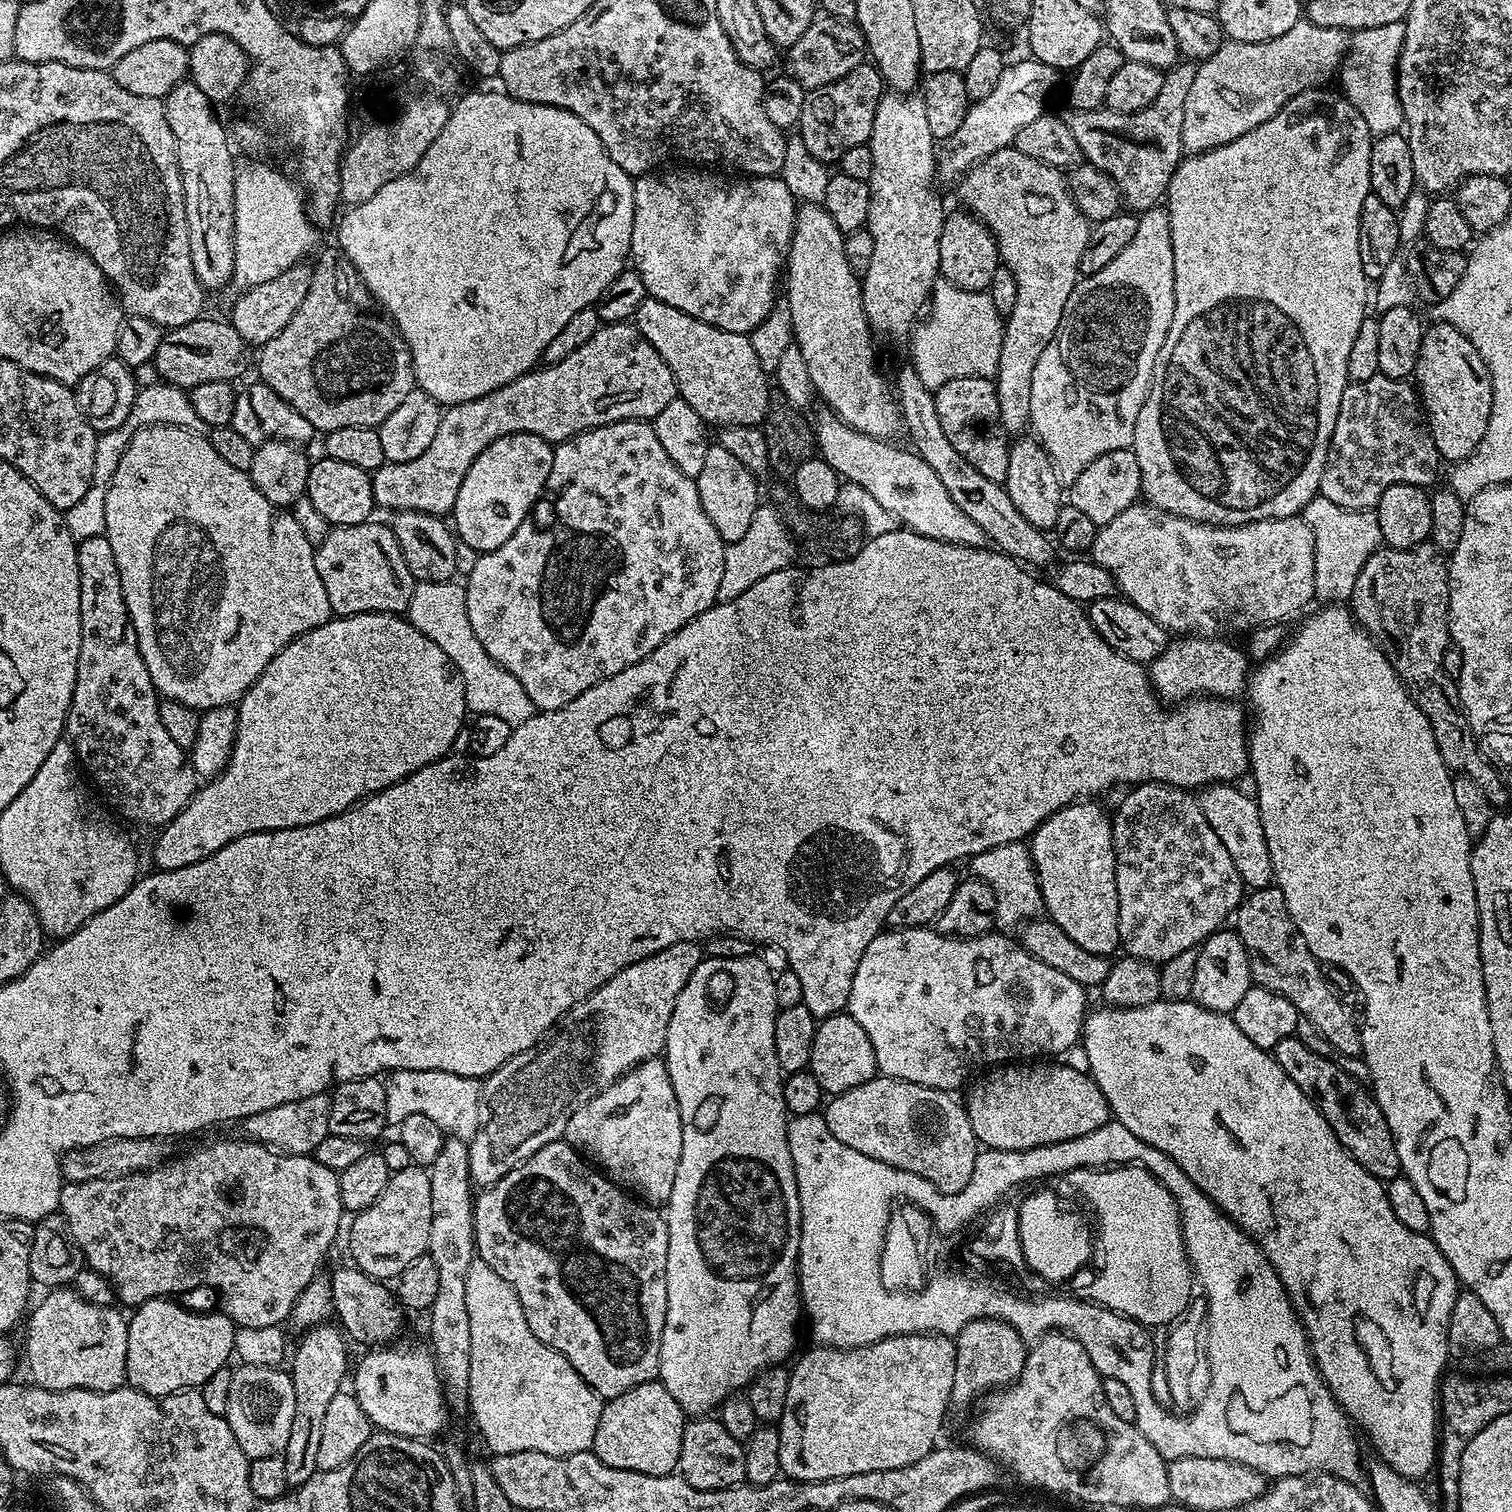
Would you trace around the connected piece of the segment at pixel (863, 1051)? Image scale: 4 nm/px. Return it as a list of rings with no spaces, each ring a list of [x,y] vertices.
[[[847,1011],[828,1016],[817,1023],[808,1068],[814,1078],[818,1078],[818,1086],[822,1086],[829,1097],[841,1096],[846,1090],[854,1090],[854,1086],[862,1086],[878,1075],[874,1046],[870,1038],[866,1038],[866,1030],[862,1030],[862,1026],[858,1026],[856,1019]]]

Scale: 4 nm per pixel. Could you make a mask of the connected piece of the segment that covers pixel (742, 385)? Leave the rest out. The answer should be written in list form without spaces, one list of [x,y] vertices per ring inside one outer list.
[[[646,298],[642,306],[638,306],[634,317],[636,329],[648,339],[662,354],[666,366],[676,379],[676,391],[679,399],[684,400],[694,409],[694,414],[704,420],[705,425],[713,426],[760,426],[768,415],[770,403],[769,377],[759,364],[758,355],[754,352],[749,337],[743,332],[727,332],[715,328],[712,324],[702,322],[674,306],[666,306],[666,302]]]

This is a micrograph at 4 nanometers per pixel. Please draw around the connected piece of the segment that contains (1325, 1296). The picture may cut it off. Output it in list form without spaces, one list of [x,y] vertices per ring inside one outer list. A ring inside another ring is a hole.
[[[1155,1000],[1152,1004],[1137,1008],[1101,1007],[1101,1012],[1089,1011],[1084,1018],[1082,1043],[1090,1058],[1088,1075],[1102,1090],[1108,1103],[1109,1113],[1130,1134],[1142,1138],[1154,1150],[1162,1150],[1206,1194],[1221,1208],[1240,1229],[1264,1251],[1266,1258],[1274,1266],[1282,1286],[1288,1291],[1288,1301],[1292,1309],[1300,1316],[1304,1333],[1308,1335],[1308,1347],[1312,1350],[1312,1361],[1320,1372],[1324,1385],[1336,1399],[1336,1403],[1344,1410],[1353,1425],[1358,1426],[1368,1435],[1372,1448],[1377,1452],[1379,1459],[1388,1464],[1398,1474],[1408,1480],[1423,1481],[1428,1471],[1435,1469],[1438,1464],[1438,1389],[1442,1383],[1444,1363],[1450,1360],[1448,1350],[1448,1327],[1454,1310],[1454,1302],[1458,1295],[1458,1281],[1456,1271],[1446,1262],[1442,1250],[1432,1241],[1431,1235],[1406,1230],[1402,1222],[1390,1210],[1388,1193],[1385,1185],[1374,1174],[1366,1171],[1360,1163],[1338,1142],[1334,1130],[1322,1118],[1322,1114],[1290,1082],[1286,1070],[1278,1066],[1275,1055],[1271,1051],[1254,1046],[1242,1030],[1233,1022],[1231,1015],[1215,1012],[1197,1004],[1195,1000]]]

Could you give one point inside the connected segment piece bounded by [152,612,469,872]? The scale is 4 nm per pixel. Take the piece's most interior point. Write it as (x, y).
(347, 709)

